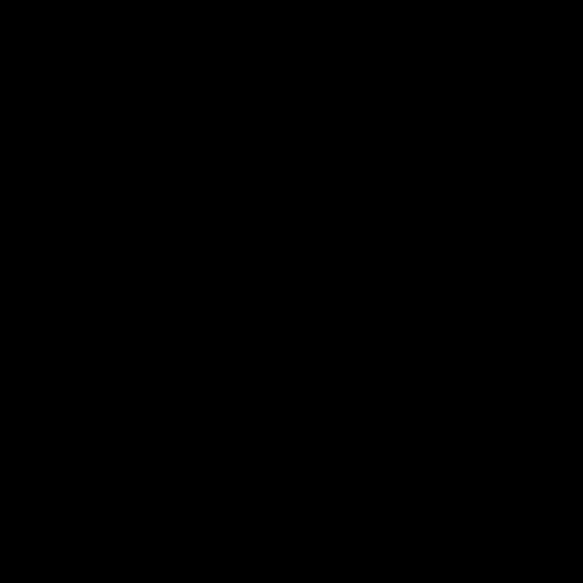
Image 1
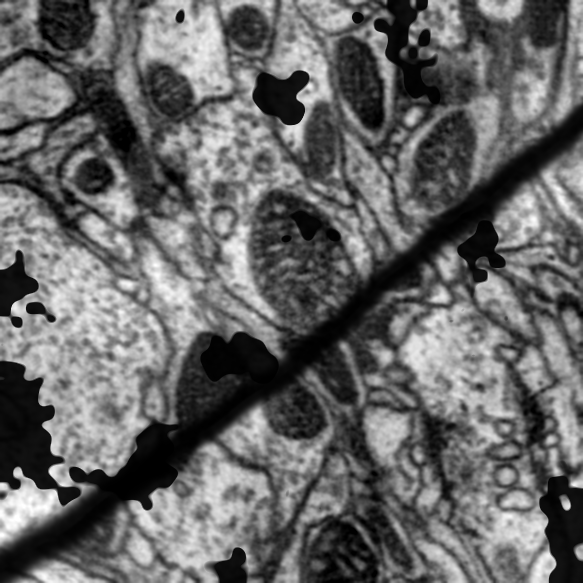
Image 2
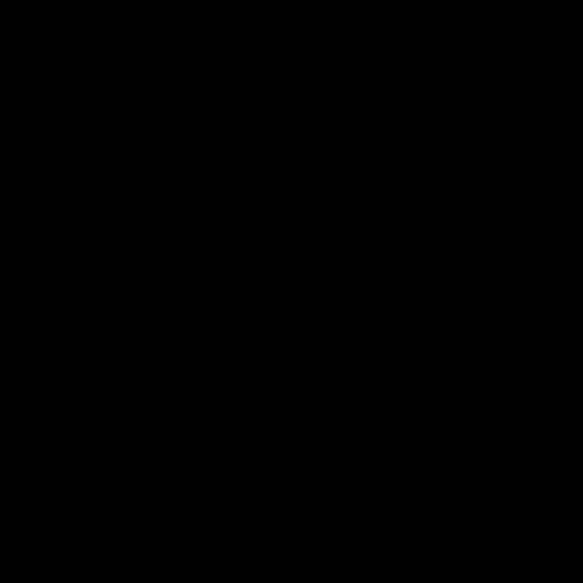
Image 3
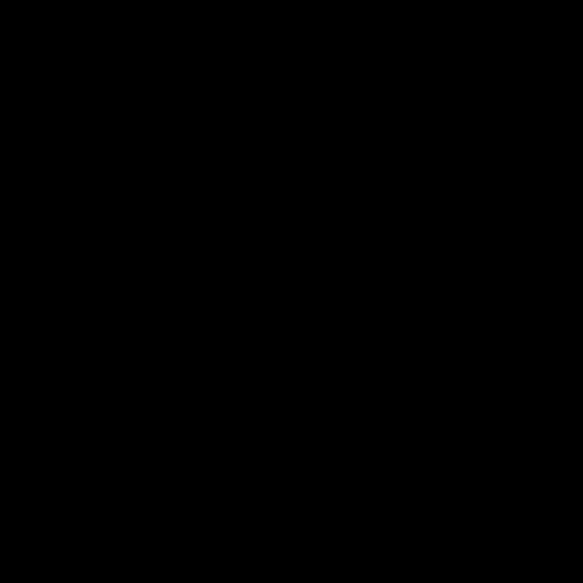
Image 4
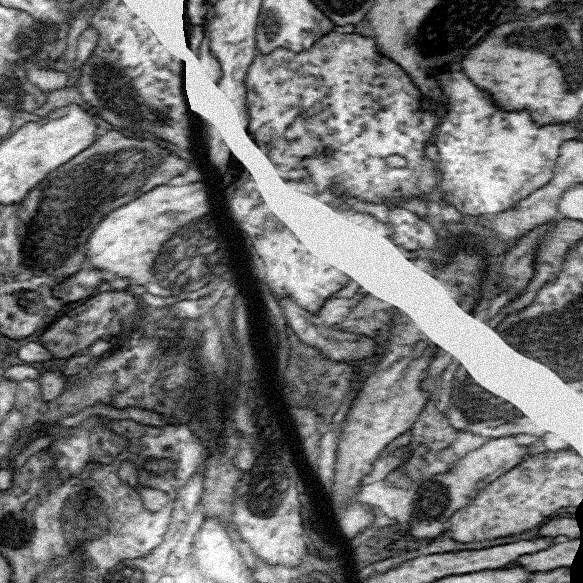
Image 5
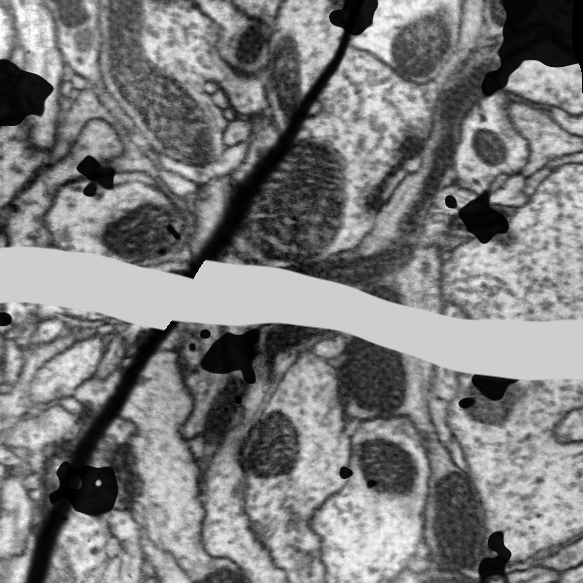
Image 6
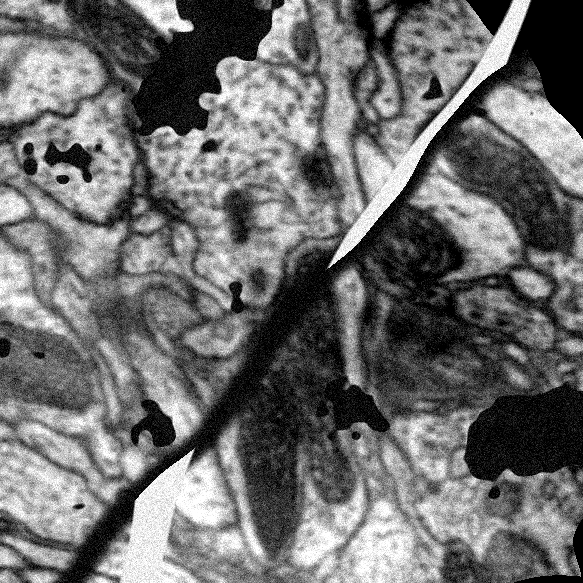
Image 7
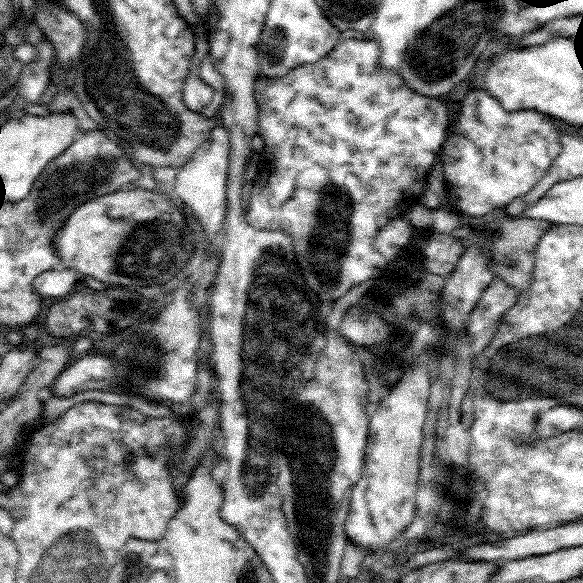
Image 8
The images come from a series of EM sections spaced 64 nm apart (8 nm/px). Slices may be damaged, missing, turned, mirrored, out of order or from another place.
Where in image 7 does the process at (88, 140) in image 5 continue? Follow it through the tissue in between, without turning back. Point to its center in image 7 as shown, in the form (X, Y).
(577, 161)

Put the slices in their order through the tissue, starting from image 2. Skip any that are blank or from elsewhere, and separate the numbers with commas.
2, 6, 8, 7, 5

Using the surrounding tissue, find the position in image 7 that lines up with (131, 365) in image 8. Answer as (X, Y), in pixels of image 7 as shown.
(461, 365)

